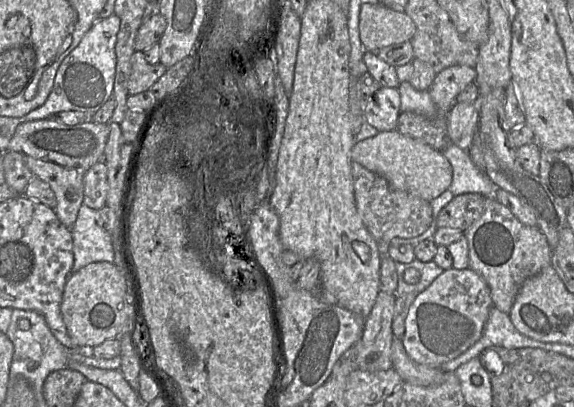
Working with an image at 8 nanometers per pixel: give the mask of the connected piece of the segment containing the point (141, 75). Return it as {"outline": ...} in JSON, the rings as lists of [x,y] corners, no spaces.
{"outline":[[[142,51],[133,53],[131,65],[132,73],[127,82],[129,95],[136,95],[149,90],[167,70],[160,62],[154,65],[149,64]]]}

